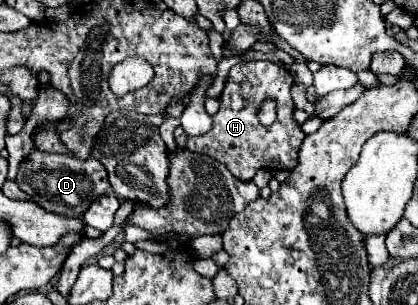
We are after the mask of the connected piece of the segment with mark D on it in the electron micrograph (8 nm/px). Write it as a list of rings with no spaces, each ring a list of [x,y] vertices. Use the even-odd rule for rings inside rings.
[[[32,151],[20,163],[16,183],[40,207],[44,207],[52,213],[70,215],[70,217],[80,217],[84,213],[84,209],[88,209],[88,205],[92,201],[96,201],[96,197],[104,195],[110,189],[108,173],[106,173],[104,165],[100,165],[100,161],[96,161],[96,159],[82,161],[76,157],[42,153],[42,151]]]

